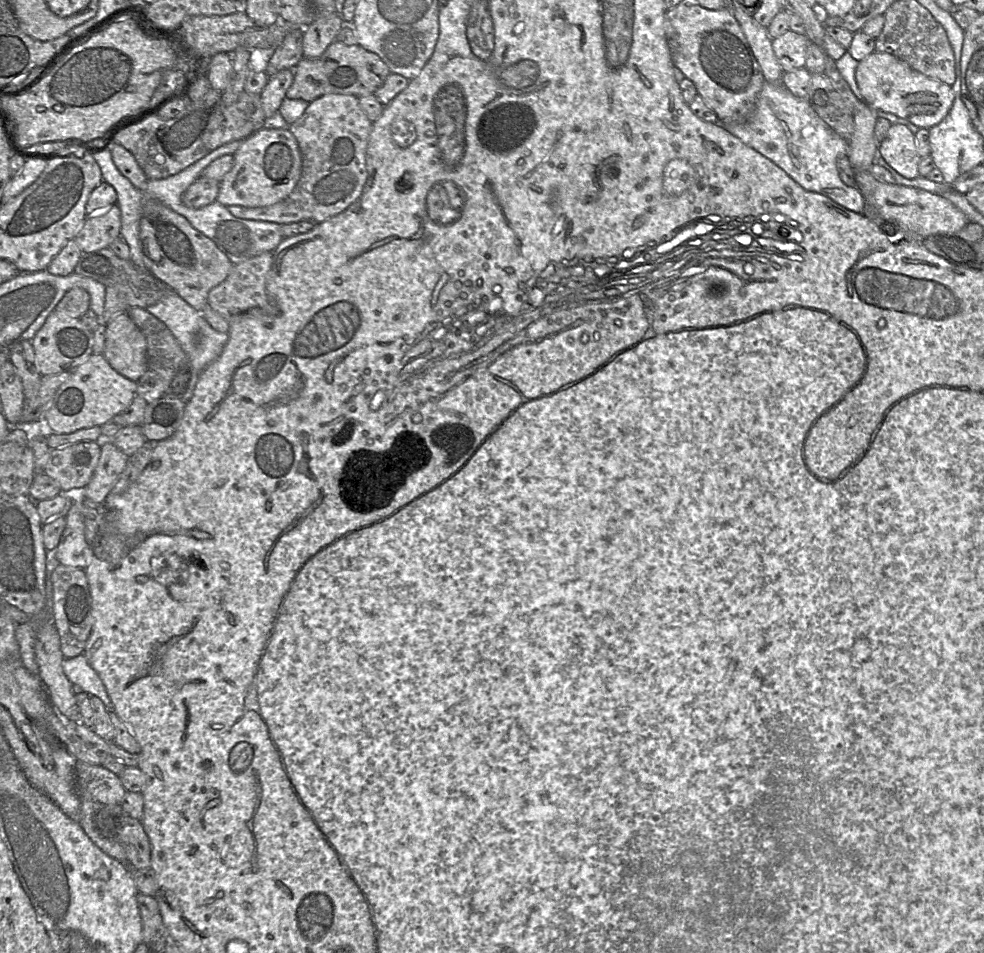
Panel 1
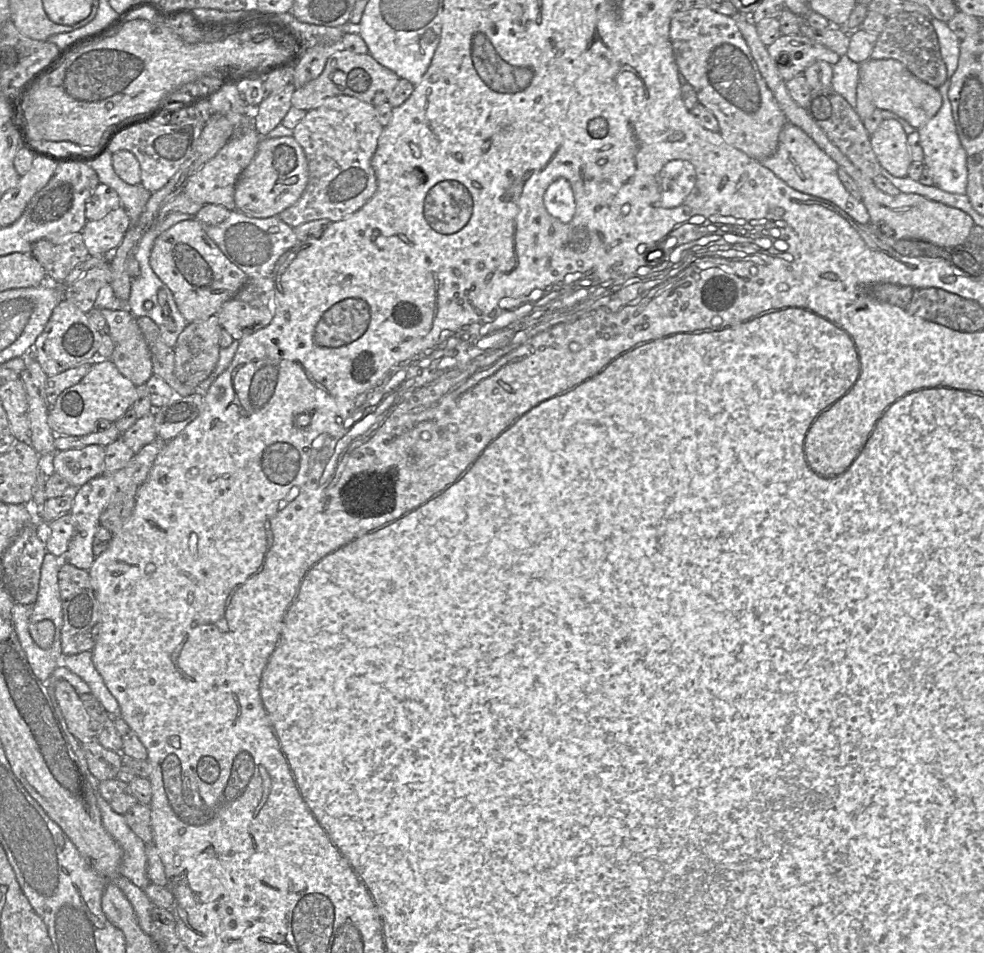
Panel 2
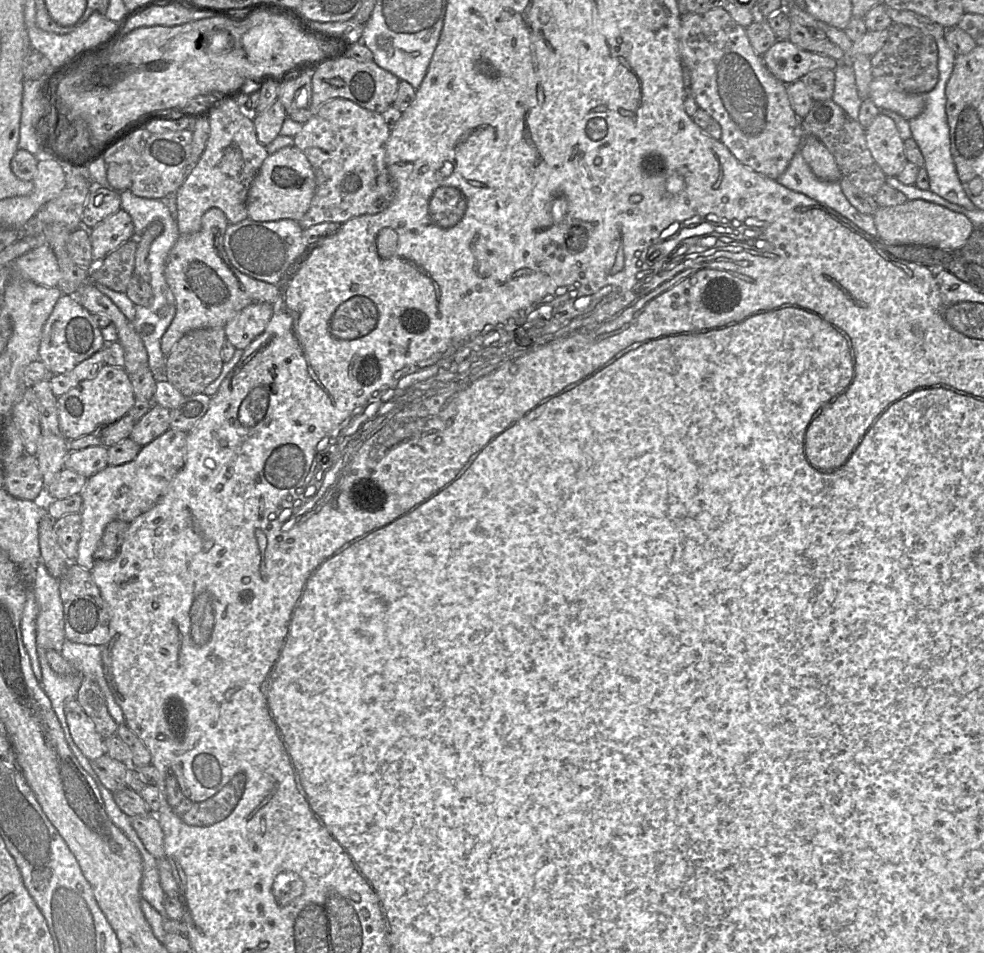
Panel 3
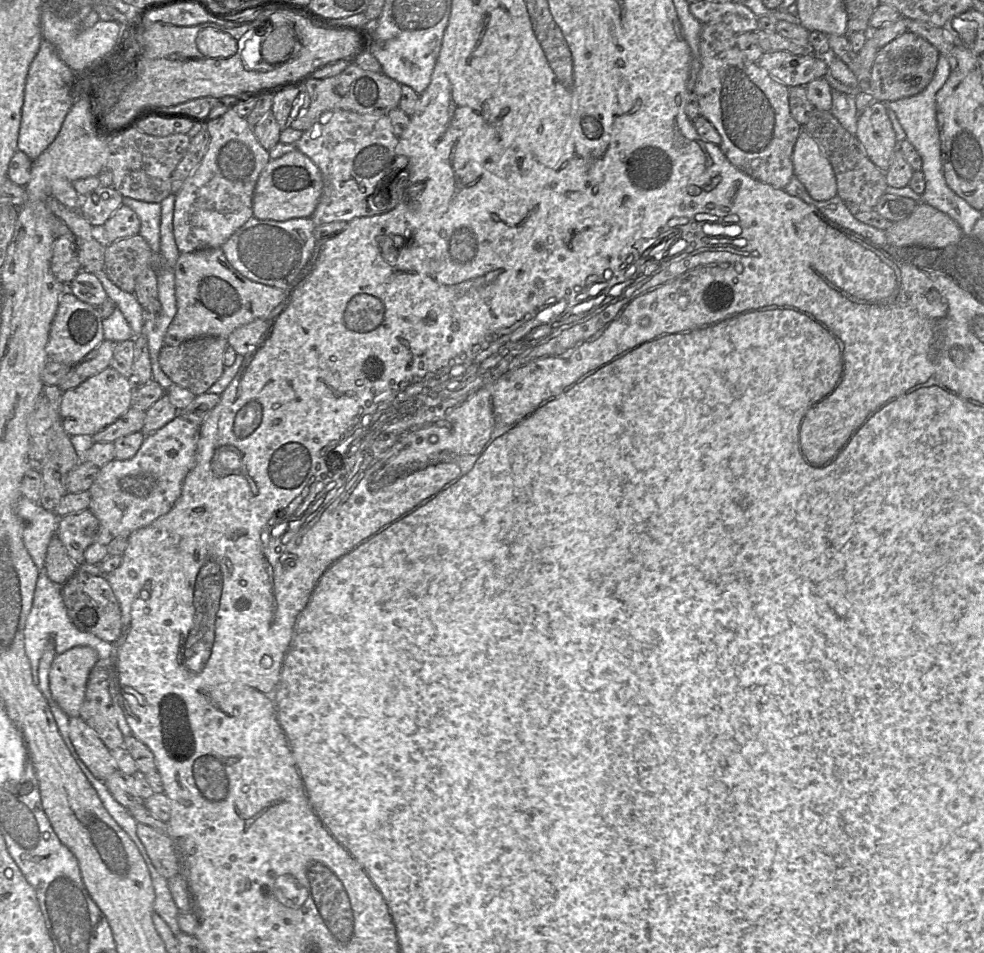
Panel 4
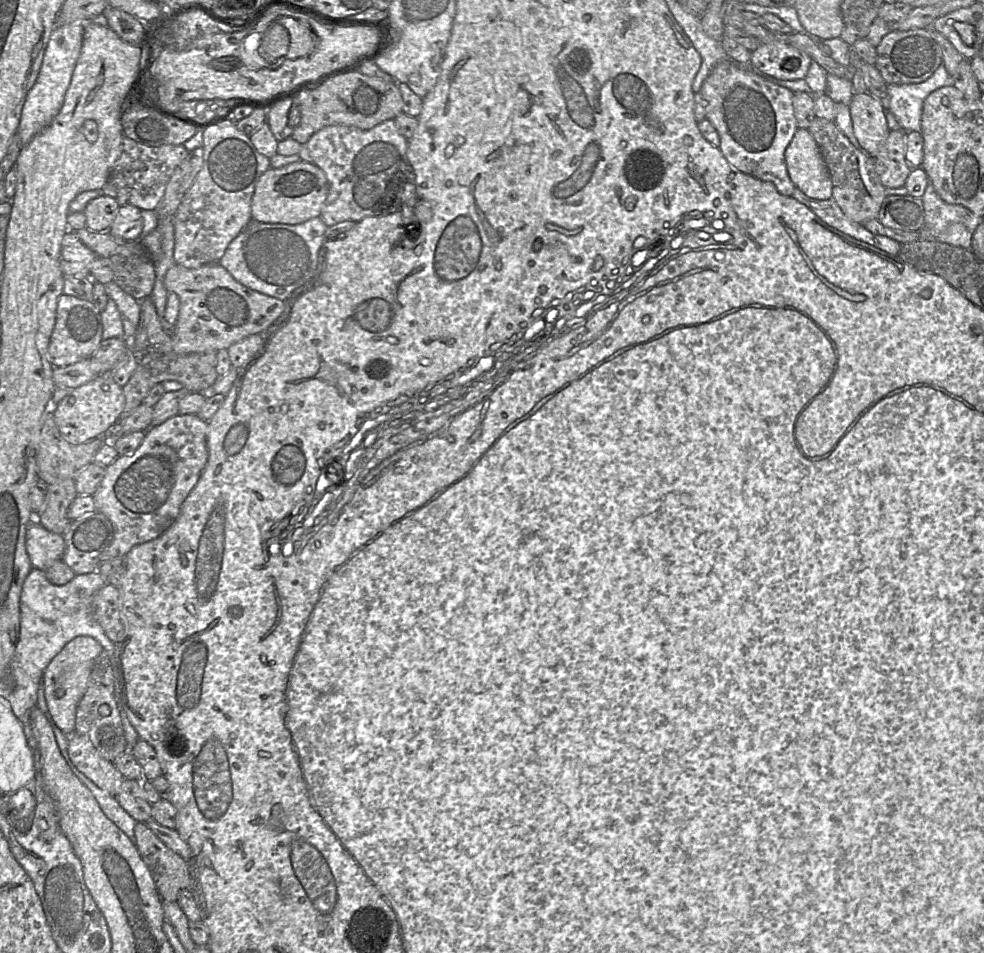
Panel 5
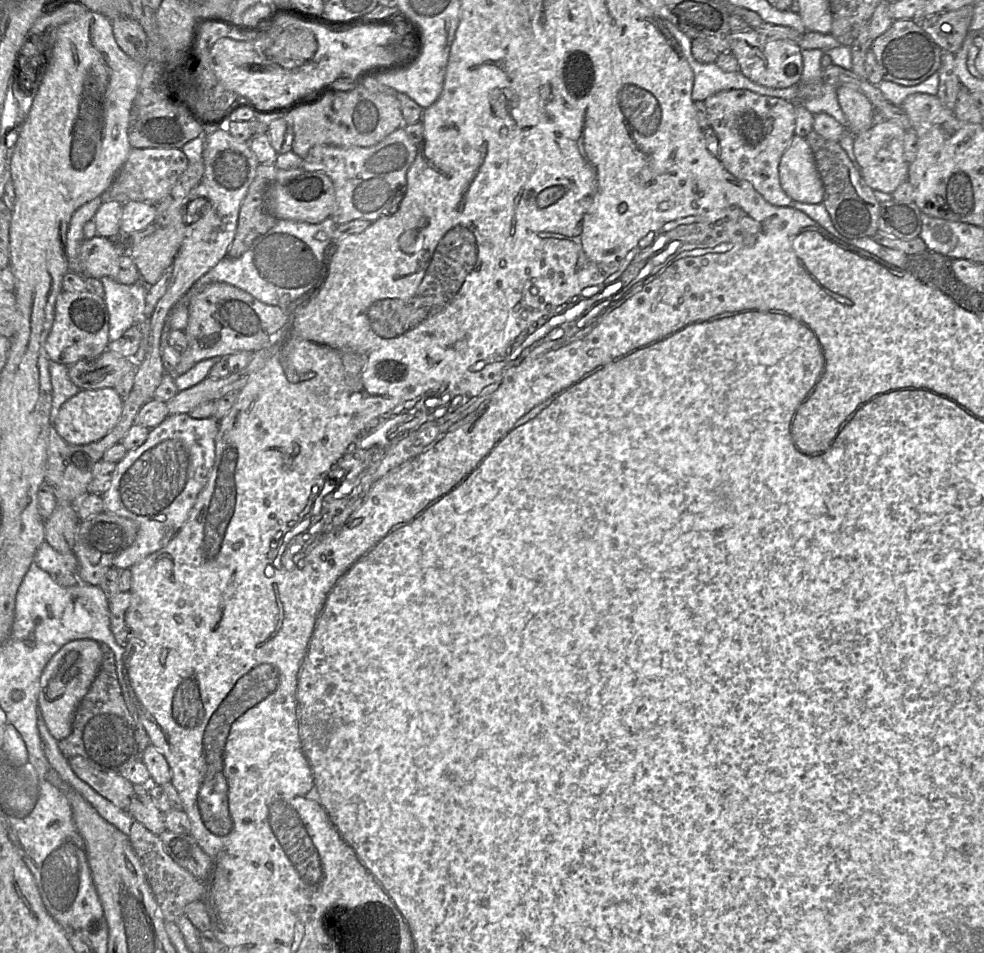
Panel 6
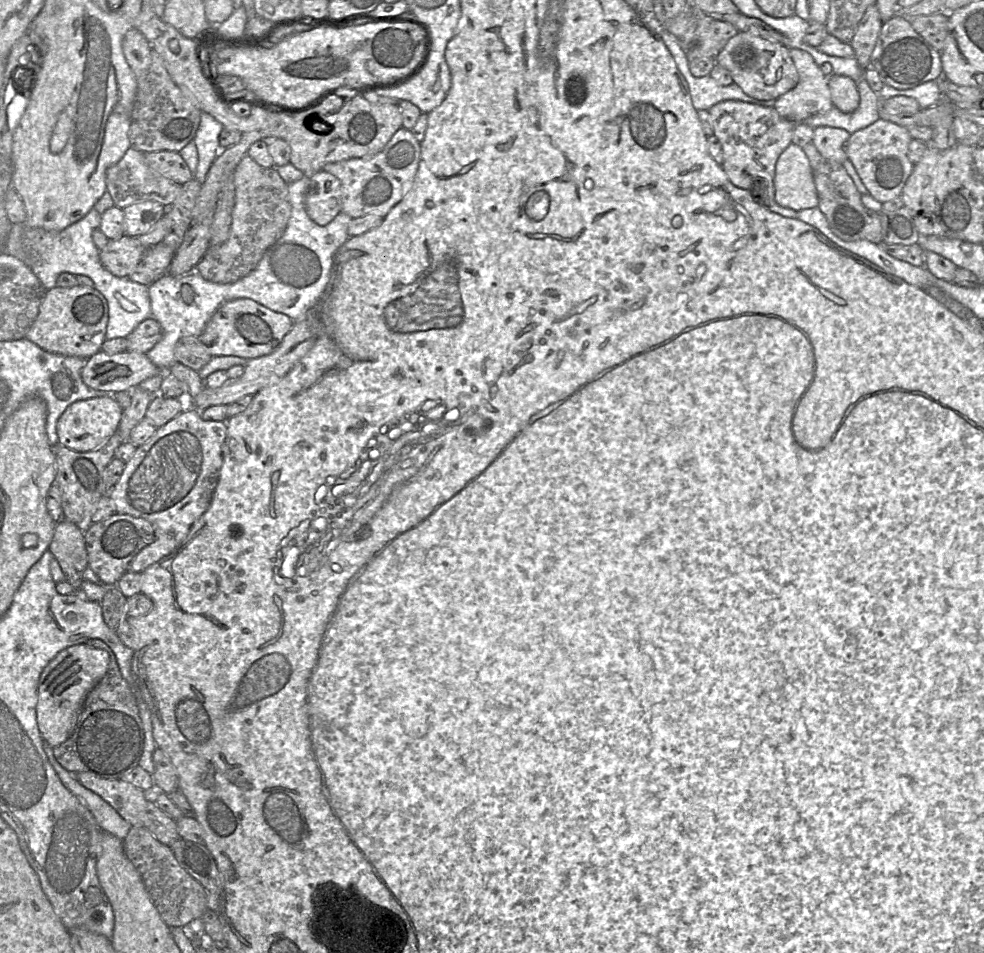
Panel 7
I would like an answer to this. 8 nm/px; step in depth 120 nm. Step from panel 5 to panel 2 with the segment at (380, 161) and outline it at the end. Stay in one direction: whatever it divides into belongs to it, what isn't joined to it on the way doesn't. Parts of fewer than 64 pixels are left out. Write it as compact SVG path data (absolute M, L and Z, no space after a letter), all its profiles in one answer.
M337 95L328 97L323 100L323 102L315 109L312 109L306 112L305 117L301 120L301 122L293 129L293 137L297 141L297 143L302 147L305 156L308 162L308 171L309 171L309 178L307 186L298 199L298 201L290 206L289 208L282 211L279 215L277 215L283 222L288 224L290 227L295 228L301 224L313 221L313 220L320 220L320 219L328 219L331 222L340 221L349 215L353 214L357 210L359 210L365 203L367 203L372 196L375 194L378 182L375 171L372 166L372 158L377 149L378 140L383 131L383 127L379 123L375 107L365 103L363 101L358 100L352 96L348 95Z

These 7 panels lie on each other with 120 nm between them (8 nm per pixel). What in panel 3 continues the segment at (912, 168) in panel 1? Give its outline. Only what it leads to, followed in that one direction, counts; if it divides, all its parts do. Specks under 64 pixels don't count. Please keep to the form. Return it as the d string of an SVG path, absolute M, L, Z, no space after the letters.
M880 112L865 128L865 138L872 157L887 177L896 177L908 161L895 122Z

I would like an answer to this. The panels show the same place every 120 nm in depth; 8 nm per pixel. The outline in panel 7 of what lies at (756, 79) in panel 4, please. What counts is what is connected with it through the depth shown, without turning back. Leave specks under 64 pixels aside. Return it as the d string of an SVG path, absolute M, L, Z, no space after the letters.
M725 100L708 109L714 135L723 150L721 165L733 185L749 191L762 206L786 218L796 219L796 211L775 201L775 165L781 153L792 143L797 122L781 116L773 106L738 100Z

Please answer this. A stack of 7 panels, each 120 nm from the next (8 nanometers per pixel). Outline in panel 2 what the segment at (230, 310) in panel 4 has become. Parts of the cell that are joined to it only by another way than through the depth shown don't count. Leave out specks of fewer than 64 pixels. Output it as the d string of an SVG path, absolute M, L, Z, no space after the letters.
M206 204L193 219L181 221L162 232L154 241L150 266L159 279L172 291L177 307L187 323L206 320L217 314L222 305L230 300L246 283L247 275L221 251L206 234L203 225L217 225L230 215L230 211L217 204Z

